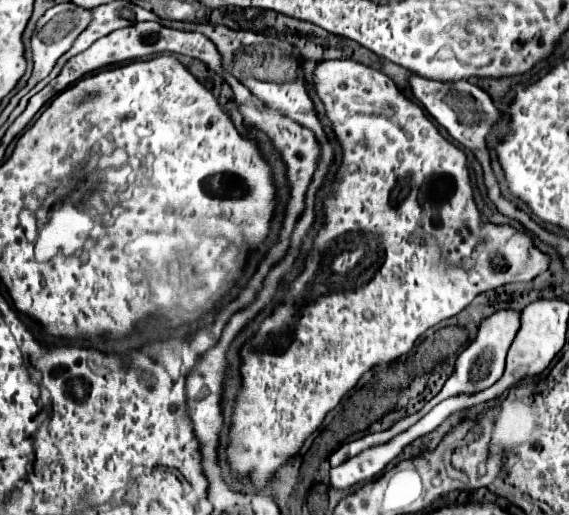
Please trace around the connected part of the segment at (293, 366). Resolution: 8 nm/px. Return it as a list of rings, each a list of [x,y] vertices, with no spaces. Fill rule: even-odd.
[[[324,60],[314,70],[314,88],[316,88],[316,96],[324,102],[326,118],[330,120],[332,130],[334,130],[340,146],[344,148],[344,160],[340,164],[340,170],[336,172],[334,182],[330,184],[328,194],[324,196],[322,208],[324,208],[326,220],[314,238],[314,246],[304,262],[304,272],[290,284],[290,290],[284,294],[284,300],[274,308],[274,312],[260,322],[258,332],[252,338],[248,338],[240,348],[242,382],[240,382],[240,390],[234,398],[234,412],[232,412],[232,422],[230,422],[228,446],[226,446],[226,462],[232,470],[232,480],[234,482],[244,482],[244,480],[252,482],[252,488],[256,492],[264,492],[268,486],[272,486],[274,474],[282,466],[286,466],[292,456],[296,456],[300,452],[304,440],[316,428],[320,428],[324,416],[334,406],[340,404],[343,397],[357,384],[364,372],[368,372],[370,368],[374,368],[378,364],[390,364],[398,356],[406,354],[404,344],[408,344],[410,340],[412,340],[412,344],[408,348],[412,350],[414,342],[429,328],[432,328],[432,325],[462,312],[478,294],[500,288],[504,284],[512,284],[512,282],[530,282],[548,268],[548,258],[532,244],[532,238],[524,230],[516,230],[512,226],[496,226],[496,224],[480,220],[480,212],[478,212],[474,198],[472,198],[470,174],[466,168],[466,154],[460,148],[456,148],[452,142],[448,142],[438,132],[438,128],[428,120],[424,110],[418,104],[410,102],[386,74],[372,70],[364,64],[358,64],[354,60]],[[436,242],[444,244],[444,254]]]

